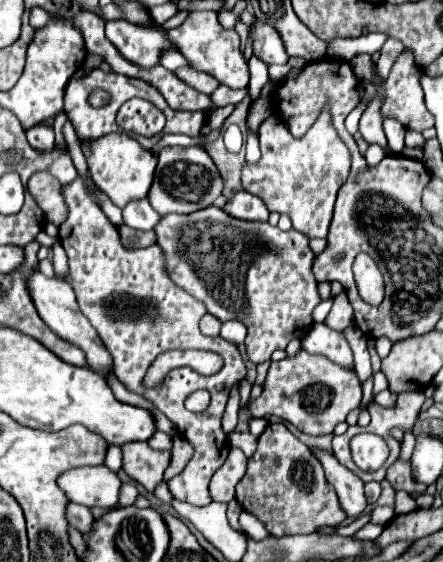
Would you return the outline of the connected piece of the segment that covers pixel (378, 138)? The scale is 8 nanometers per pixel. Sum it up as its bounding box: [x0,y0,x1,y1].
[359,98,391,154]

